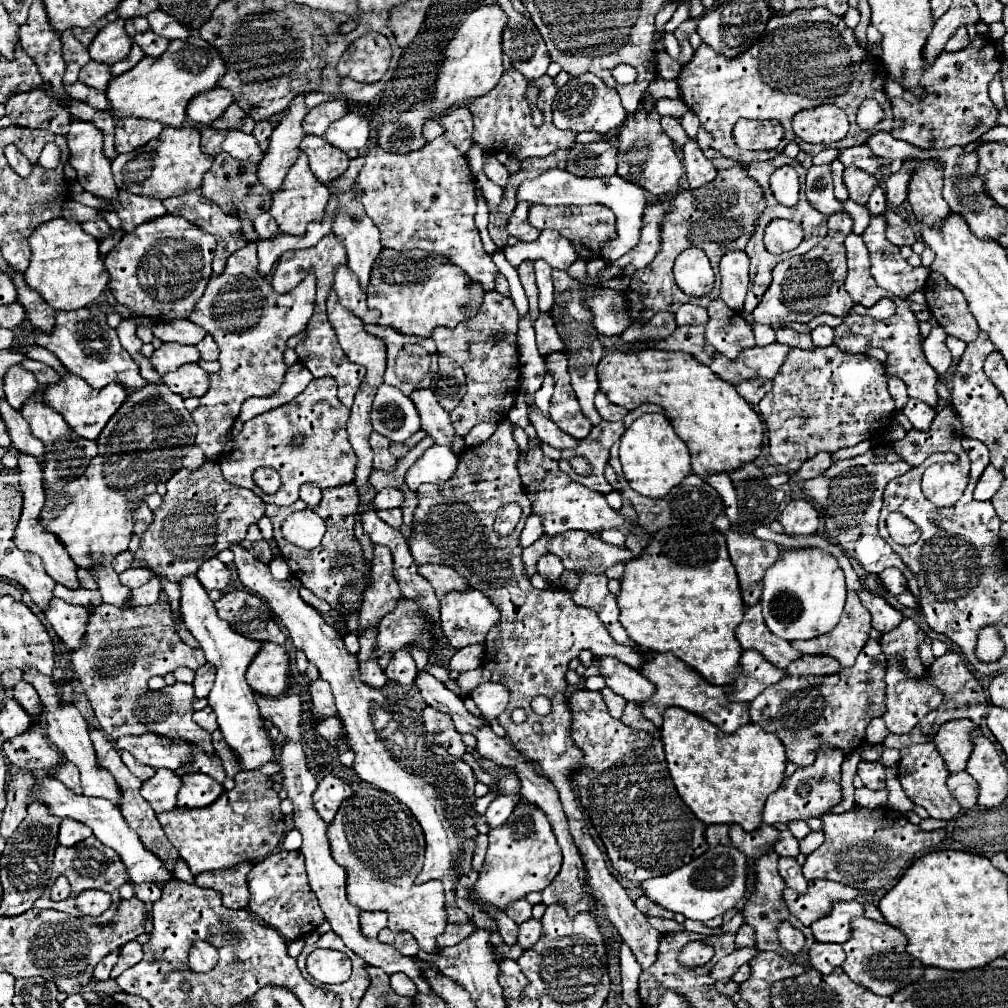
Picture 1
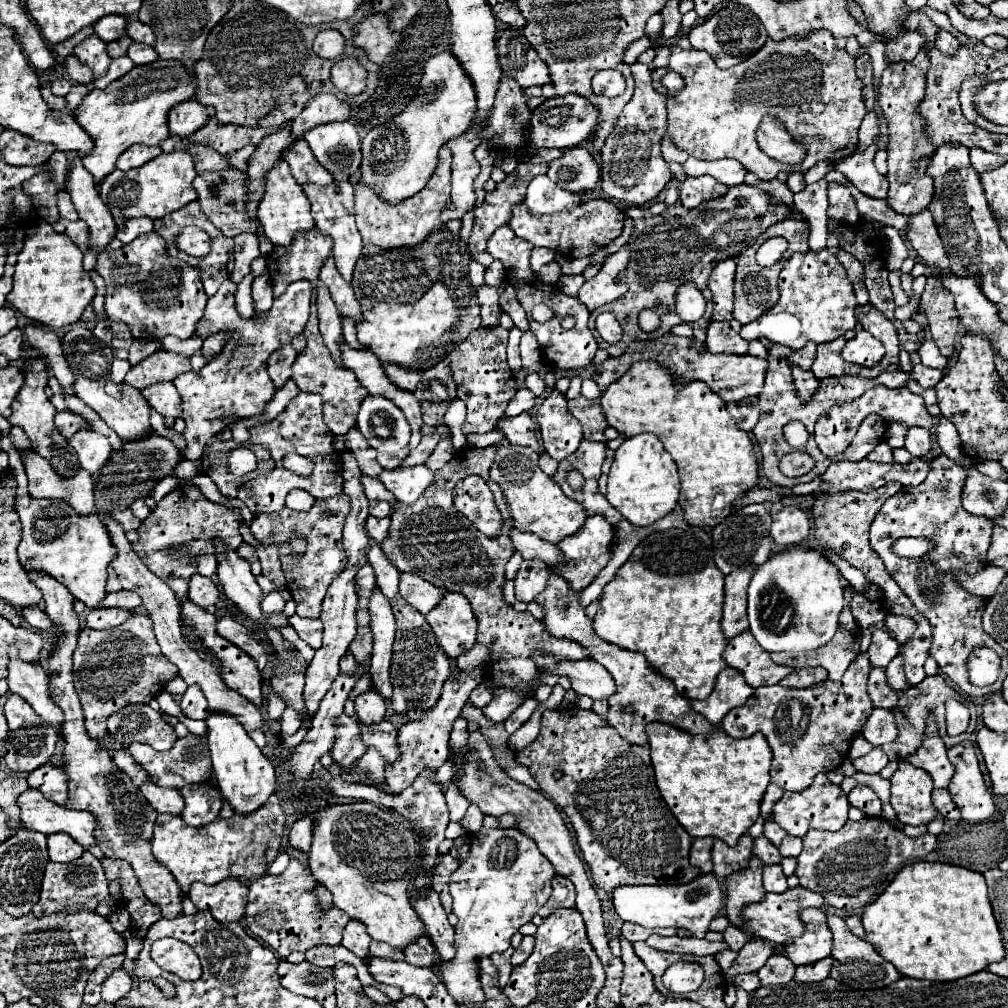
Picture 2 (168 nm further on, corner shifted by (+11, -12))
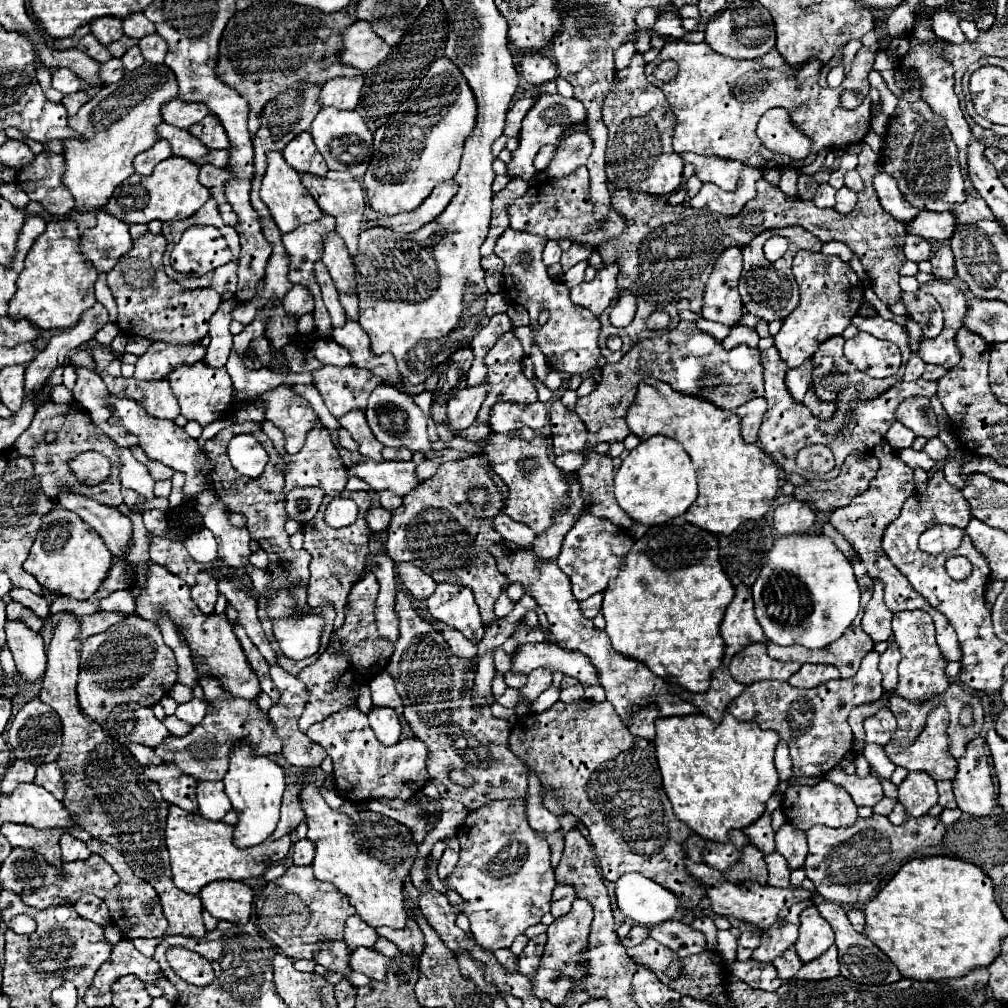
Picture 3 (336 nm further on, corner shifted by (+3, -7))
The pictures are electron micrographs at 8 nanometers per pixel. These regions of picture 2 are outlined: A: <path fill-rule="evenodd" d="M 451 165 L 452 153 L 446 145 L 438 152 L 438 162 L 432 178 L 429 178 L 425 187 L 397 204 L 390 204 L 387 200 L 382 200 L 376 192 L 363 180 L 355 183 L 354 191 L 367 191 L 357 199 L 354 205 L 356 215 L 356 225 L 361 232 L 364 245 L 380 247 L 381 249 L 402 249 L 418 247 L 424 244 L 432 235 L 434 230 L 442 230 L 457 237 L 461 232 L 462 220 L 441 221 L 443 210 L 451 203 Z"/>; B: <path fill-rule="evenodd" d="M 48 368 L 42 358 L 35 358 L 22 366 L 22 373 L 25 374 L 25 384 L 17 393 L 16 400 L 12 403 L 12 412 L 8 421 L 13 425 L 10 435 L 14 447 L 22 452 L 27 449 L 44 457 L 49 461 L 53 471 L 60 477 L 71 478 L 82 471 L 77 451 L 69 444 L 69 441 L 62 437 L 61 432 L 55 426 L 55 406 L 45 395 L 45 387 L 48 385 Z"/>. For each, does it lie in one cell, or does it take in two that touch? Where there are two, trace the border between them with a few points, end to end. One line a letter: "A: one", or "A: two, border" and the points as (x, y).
A: one
B: two, border (13, 426), (18, 426), (25, 433), (30, 447)

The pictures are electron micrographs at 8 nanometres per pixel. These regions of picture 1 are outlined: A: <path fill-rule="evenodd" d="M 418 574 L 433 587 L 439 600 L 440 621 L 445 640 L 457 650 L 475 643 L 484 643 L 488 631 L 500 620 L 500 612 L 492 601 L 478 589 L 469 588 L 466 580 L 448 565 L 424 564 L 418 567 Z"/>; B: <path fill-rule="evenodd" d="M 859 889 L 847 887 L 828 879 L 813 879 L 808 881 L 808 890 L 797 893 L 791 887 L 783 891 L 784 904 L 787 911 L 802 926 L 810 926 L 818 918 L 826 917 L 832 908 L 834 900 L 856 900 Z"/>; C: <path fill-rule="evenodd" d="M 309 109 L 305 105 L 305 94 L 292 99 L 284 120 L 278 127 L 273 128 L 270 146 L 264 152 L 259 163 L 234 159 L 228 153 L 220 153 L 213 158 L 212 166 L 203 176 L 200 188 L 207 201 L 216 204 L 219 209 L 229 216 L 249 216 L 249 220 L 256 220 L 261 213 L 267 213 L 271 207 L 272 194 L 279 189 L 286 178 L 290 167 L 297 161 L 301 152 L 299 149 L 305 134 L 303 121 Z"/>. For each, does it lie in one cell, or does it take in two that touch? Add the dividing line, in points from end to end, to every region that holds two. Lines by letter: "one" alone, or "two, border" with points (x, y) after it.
A: two, border (468, 588), (450, 590), (439, 600)
B: one
C: two, border (259, 163), (256, 171), (258, 179), (271, 191)

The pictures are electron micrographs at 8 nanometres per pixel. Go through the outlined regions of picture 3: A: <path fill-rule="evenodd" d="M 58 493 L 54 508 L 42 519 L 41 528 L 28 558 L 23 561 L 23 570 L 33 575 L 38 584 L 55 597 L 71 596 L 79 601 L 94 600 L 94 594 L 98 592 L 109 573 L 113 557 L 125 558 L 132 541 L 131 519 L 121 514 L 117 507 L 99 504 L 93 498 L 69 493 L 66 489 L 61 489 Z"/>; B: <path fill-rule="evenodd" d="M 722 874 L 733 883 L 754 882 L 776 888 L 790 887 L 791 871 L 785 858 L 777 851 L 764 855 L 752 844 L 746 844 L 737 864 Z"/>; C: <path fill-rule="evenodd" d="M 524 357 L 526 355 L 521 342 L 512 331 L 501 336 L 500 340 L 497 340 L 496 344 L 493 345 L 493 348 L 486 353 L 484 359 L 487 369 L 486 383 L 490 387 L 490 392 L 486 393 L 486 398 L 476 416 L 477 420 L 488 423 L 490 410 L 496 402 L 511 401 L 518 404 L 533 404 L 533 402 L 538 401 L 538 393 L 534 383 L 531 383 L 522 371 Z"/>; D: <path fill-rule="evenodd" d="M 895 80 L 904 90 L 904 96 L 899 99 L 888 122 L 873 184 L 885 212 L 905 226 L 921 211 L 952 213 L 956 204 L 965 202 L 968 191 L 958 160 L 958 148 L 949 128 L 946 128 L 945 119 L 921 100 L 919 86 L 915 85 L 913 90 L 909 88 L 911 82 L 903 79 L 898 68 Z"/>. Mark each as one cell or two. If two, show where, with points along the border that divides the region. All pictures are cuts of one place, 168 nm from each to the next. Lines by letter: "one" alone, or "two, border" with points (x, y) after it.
A: two, border (55, 502), (74, 511), (91, 526), (114, 556)
B: two, border (764, 855), (767, 870), (768, 884)
C: one
D: two, border (879, 163), (881, 168), (896, 182), (901, 194), (912, 205), (922, 210)

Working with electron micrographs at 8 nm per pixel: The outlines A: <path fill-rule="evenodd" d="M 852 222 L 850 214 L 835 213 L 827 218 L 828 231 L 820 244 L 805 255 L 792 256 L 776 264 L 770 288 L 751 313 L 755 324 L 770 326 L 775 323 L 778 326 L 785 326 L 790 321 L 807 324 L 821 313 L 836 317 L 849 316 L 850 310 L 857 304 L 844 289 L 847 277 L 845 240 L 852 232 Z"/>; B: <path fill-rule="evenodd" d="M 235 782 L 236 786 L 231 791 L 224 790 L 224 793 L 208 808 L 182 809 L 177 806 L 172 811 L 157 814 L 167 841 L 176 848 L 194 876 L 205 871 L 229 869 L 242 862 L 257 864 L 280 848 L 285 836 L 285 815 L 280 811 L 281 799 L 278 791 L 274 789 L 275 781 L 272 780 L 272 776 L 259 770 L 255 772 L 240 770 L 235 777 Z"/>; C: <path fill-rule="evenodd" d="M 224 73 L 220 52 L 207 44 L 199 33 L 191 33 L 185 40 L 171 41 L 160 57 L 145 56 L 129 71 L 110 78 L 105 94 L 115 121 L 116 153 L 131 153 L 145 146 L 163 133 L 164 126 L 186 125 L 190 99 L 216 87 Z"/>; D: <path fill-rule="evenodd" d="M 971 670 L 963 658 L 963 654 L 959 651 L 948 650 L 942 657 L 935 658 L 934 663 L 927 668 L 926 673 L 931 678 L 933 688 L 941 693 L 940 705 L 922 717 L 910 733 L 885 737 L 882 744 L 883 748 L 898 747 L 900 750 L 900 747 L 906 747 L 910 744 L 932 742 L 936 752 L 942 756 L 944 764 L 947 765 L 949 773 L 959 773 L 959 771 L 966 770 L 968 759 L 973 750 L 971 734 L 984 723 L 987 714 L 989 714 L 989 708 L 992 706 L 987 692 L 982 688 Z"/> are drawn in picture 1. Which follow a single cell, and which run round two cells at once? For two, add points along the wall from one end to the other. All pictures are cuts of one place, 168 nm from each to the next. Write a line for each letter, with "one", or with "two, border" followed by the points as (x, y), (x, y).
A: one
B: one
C: two, border (165, 125), (156, 120), (130, 116), (125, 118), (115, 128)
D: two, border (977, 727), (967, 718), (948, 720), (937, 729), (931, 741)

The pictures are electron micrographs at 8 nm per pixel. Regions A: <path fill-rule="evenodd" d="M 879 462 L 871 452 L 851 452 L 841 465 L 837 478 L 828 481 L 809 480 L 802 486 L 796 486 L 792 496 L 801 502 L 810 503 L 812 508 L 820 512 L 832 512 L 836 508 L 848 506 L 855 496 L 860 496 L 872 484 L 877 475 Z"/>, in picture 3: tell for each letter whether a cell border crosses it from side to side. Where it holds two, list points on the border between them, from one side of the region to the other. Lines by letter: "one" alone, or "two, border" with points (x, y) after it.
A: one

